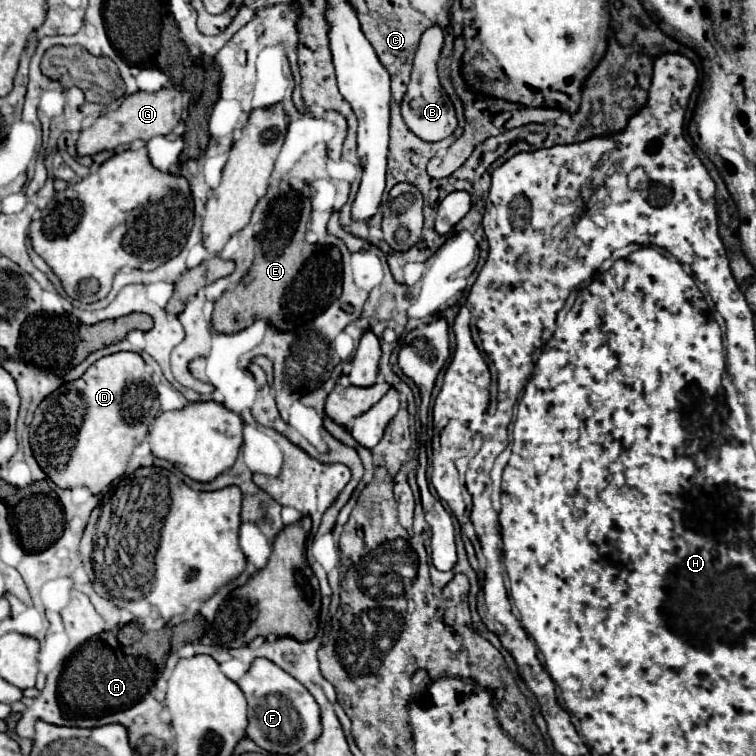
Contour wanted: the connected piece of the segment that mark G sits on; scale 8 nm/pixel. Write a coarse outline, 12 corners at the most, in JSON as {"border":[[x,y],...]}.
{"border":[[177,89],[127,95],[81,129],[79,155],[167,135]]}

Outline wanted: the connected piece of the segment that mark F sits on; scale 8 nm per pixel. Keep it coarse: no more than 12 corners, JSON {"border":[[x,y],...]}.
{"border":[[269,659],[237,683],[247,737],[297,753],[319,737],[313,695]]}

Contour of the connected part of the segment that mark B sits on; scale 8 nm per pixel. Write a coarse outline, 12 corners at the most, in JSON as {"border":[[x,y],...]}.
{"border":[[431,25],[415,53],[401,113],[423,141],[457,129],[439,83],[443,29]]}

